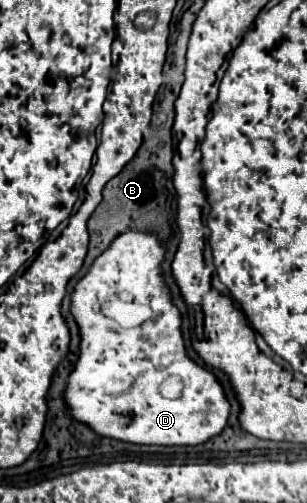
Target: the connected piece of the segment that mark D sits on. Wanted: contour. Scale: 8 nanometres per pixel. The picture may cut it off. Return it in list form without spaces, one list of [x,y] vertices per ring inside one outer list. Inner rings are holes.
[[[128,231],[118,235],[112,245],[94,261],[90,271],[76,283],[72,295],[72,313],[80,327],[82,343],[78,363],[68,377],[64,399],[70,407],[70,415],[90,425],[98,435],[146,445],[198,445],[224,429],[230,403],[214,373],[186,357],[180,333],[180,311],[174,307],[160,273],[162,259],[164,247],[154,235]],[[110,295],[116,295],[125,302],[148,305],[152,309],[152,317],[134,329],[120,327],[114,319],[102,313],[102,305]],[[164,379],[172,381],[172,389],[183,389],[182,395],[176,399],[162,397],[160,385]]]

